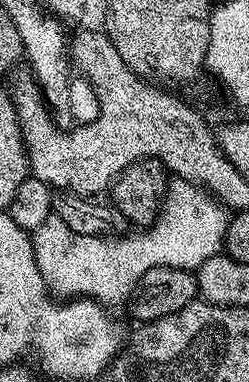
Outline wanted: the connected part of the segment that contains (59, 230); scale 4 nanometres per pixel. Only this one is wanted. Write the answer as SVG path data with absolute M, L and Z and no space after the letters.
M173 179L167 187L167 196L163 199L158 220L153 226L141 232L130 232L134 234L127 233L125 236L84 236L80 232L72 232L72 228L68 228L64 220L51 216L44 220L44 224L40 224L38 230L33 231L34 255L51 295L61 296L66 300L93 298L95 302L103 304L125 303L133 294L140 276L144 276L148 268L171 266L194 272L200 264L204 264L204 260L221 253L229 219L227 209L213 195L194 183Z

